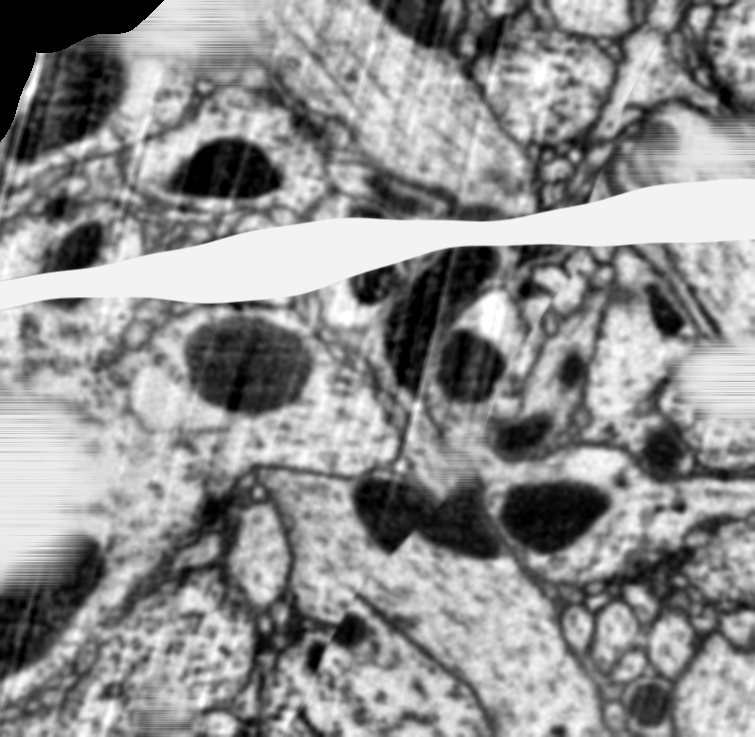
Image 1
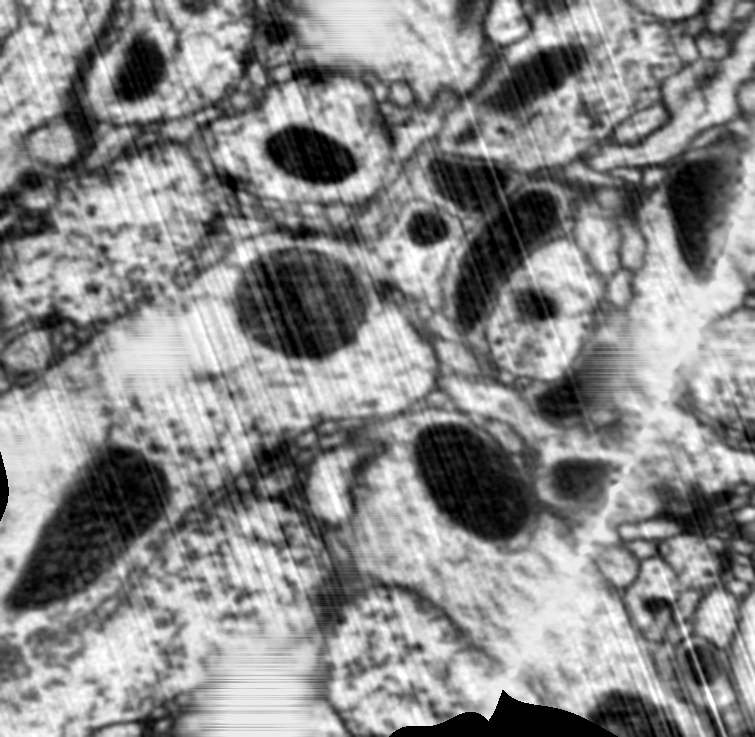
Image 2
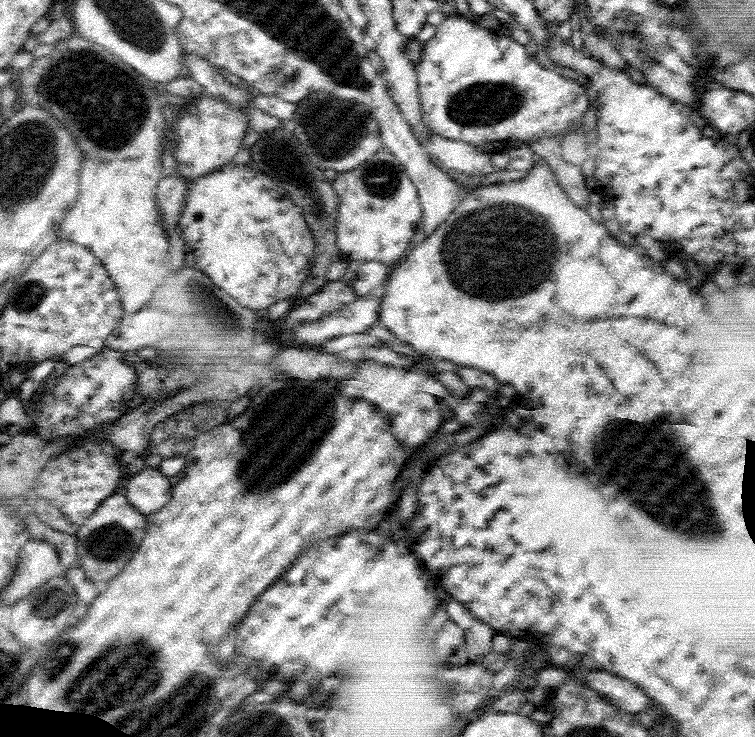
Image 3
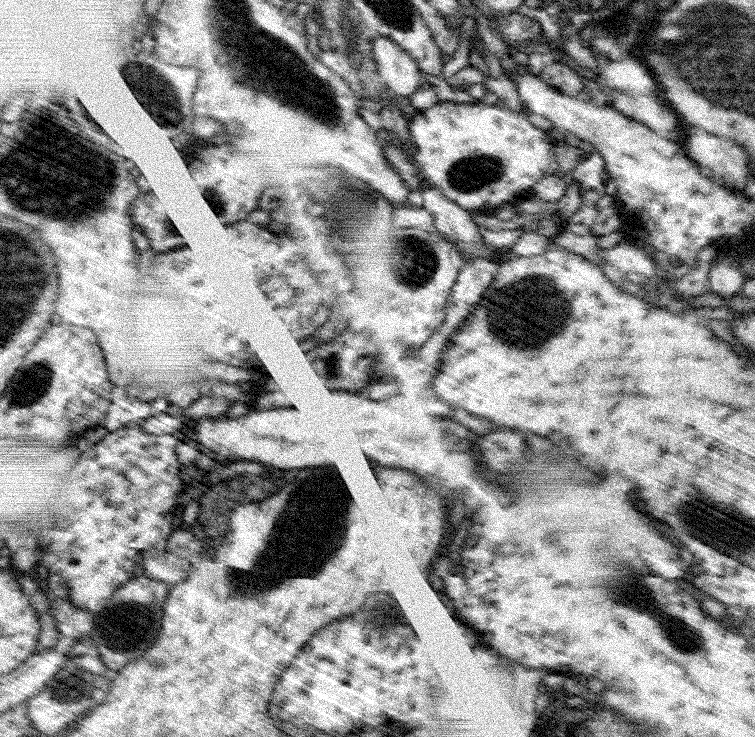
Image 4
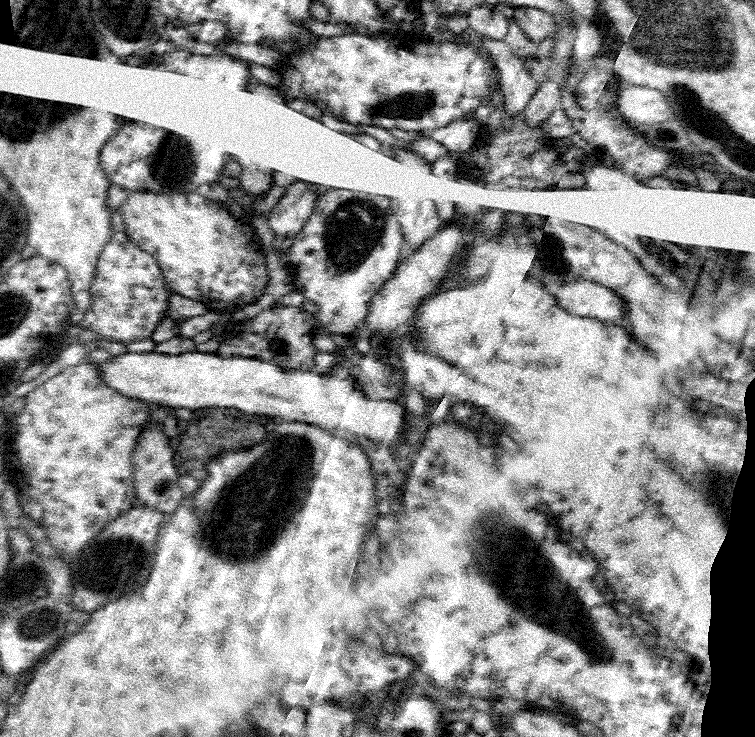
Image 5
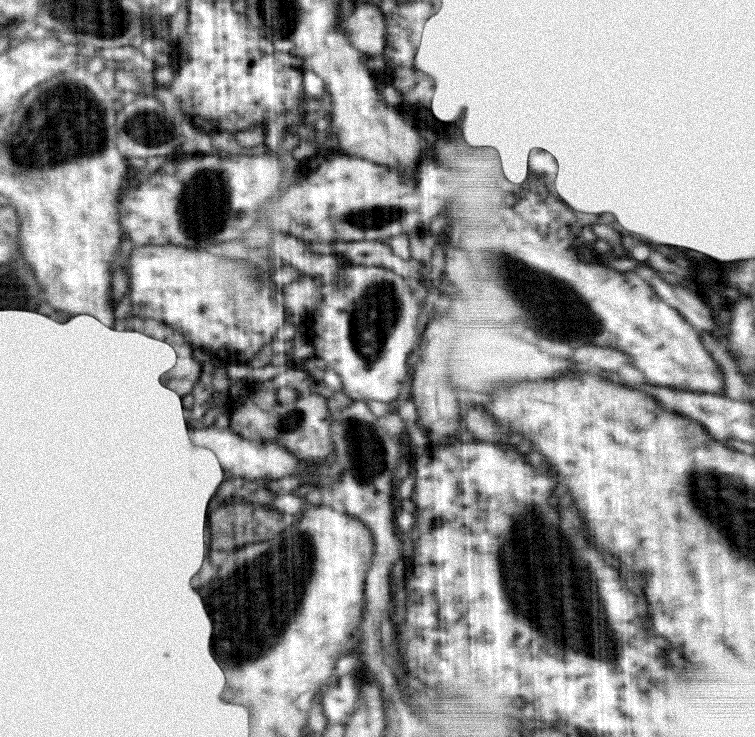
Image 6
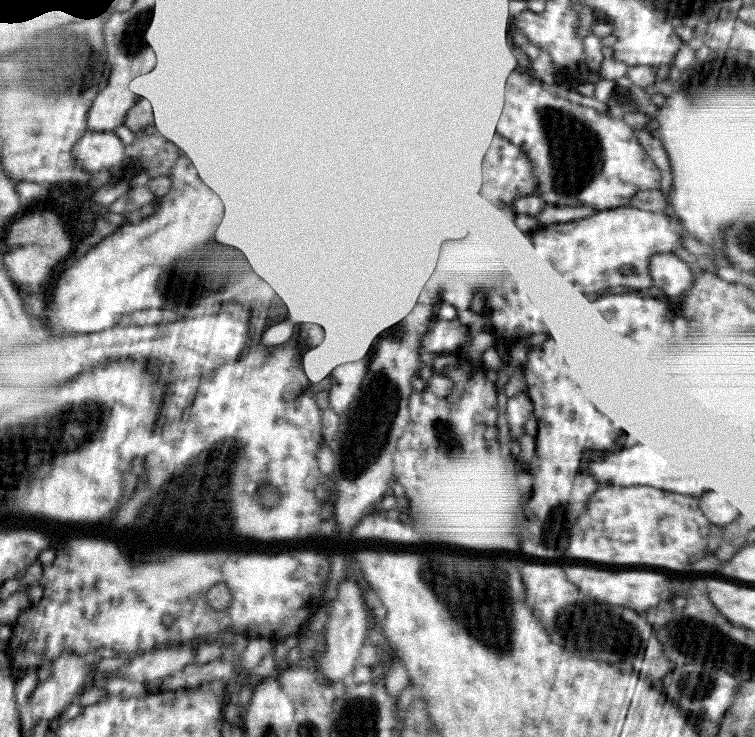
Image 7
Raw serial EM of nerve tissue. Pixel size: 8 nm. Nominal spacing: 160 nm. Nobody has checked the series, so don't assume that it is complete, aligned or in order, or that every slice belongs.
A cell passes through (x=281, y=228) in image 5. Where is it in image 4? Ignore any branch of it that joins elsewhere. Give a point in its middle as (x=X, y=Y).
(x=358, y=217)

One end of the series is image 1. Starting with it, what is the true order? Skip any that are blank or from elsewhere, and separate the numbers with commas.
1, 2, 3, 4, 5, 6, 7

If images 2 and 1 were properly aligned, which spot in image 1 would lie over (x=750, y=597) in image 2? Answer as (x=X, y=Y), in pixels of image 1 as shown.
(x=707, y=635)

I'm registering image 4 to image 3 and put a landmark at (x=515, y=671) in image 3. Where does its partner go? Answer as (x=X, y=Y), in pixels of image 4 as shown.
(x=564, y=715)

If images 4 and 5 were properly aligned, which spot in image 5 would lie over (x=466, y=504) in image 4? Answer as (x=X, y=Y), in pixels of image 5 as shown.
(x=403, y=511)

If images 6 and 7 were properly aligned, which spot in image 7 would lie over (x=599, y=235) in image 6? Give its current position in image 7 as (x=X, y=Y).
(x=143, y=205)

